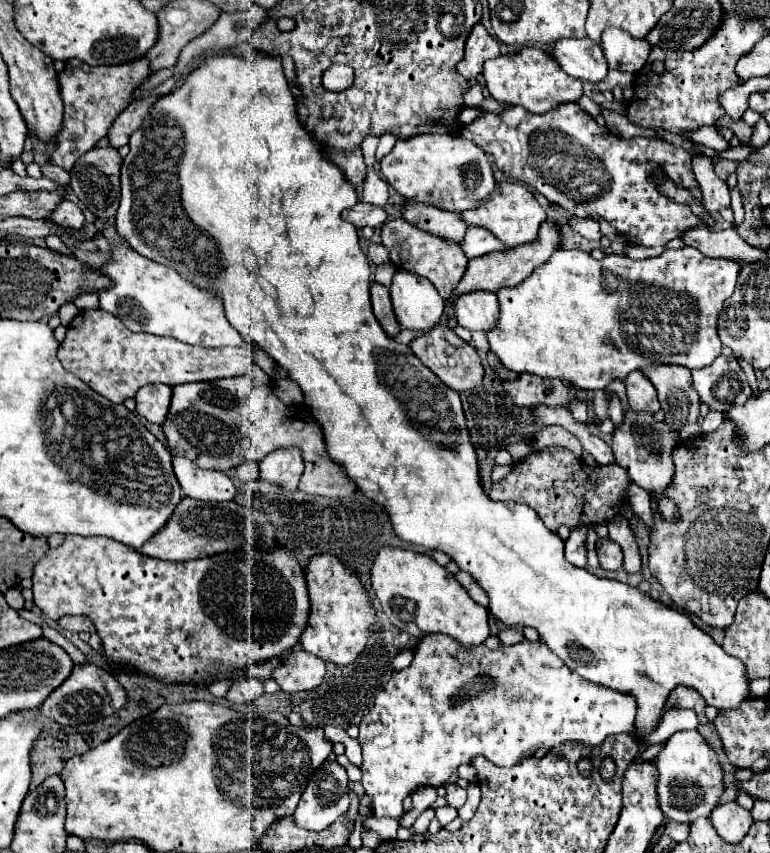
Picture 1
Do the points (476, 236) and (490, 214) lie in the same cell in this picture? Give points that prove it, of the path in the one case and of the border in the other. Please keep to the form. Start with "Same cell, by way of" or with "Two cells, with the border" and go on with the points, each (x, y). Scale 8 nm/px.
Two cells, with the border (468, 226), (484, 227), (508, 248)

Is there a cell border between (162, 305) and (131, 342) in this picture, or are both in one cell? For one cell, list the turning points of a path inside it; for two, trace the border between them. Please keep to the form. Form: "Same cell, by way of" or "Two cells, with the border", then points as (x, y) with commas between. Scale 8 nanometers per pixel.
Two cells, with the border (106, 311), (111, 313), (111, 315), (115, 315), (131, 331), (150, 333), (151, 335), (161, 337), (172, 337), (183, 343)

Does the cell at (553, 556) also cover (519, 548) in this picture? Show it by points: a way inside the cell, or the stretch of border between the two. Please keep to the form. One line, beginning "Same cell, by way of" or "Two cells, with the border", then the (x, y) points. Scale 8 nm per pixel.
Same cell, by way of (537, 559)

